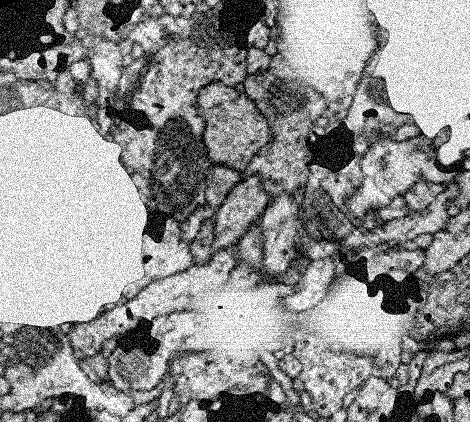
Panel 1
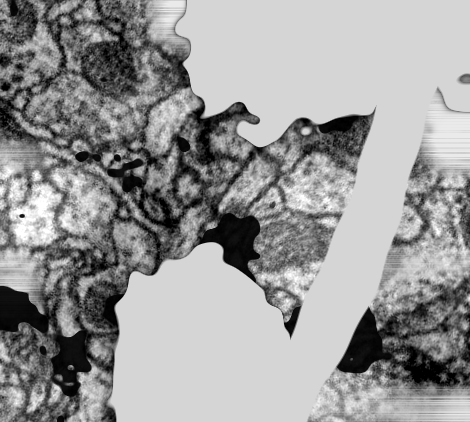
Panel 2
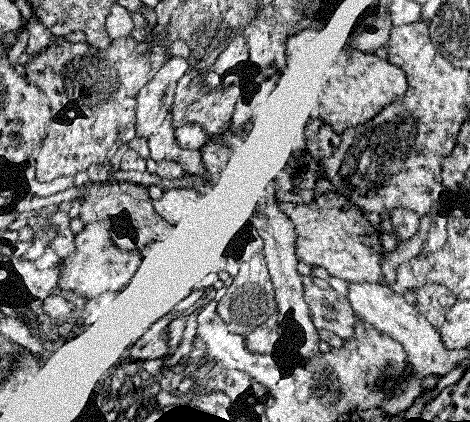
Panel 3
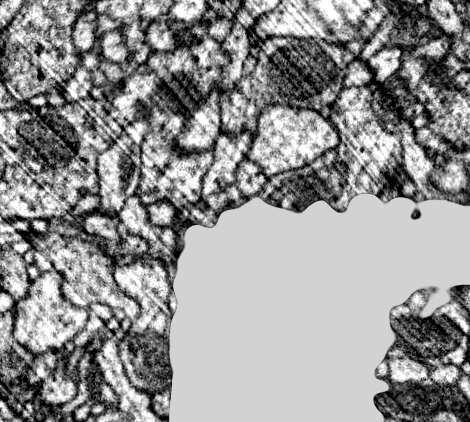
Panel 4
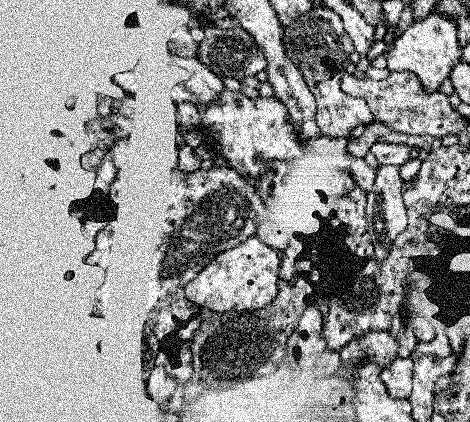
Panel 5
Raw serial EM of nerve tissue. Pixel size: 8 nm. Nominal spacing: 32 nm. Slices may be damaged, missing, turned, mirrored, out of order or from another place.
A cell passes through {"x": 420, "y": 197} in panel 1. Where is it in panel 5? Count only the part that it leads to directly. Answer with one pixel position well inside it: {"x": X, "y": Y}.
{"x": 397, "y": 376}

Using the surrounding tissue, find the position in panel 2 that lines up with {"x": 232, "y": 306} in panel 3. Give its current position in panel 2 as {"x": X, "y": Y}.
{"x": 90, "y": 295}

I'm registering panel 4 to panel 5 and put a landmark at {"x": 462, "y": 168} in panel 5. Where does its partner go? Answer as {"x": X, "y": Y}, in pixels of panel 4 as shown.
{"x": 32, "y": 195}

